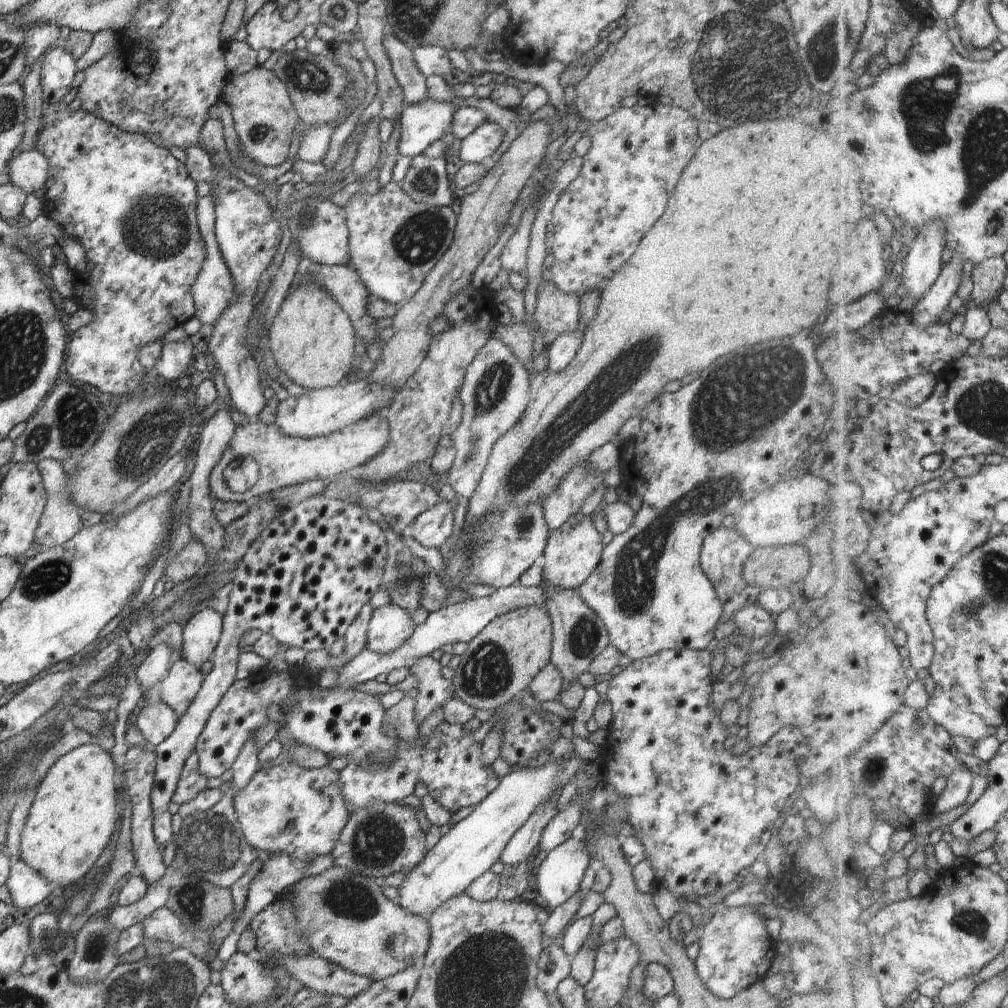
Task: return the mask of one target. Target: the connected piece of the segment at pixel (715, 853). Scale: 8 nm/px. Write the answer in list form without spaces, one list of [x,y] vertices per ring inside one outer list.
[[[666,649],[649,657],[634,661],[616,676],[611,676],[608,681],[606,692],[608,702],[610,702],[612,722],[607,730],[607,737],[604,743],[598,747],[599,761],[601,762],[601,779],[606,785],[612,785],[618,796],[625,799],[625,822],[632,826],[632,834],[639,840],[645,848],[650,866],[654,871],[654,883],[666,887],[673,896],[680,900],[696,902],[700,896],[708,896],[716,891],[722,890],[726,884],[732,882],[742,868],[748,868],[754,861],[760,860],[763,852],[767,849],[767,844],[772,835],[772,828],[776,826],[776,820],[780,816],[780,811],[792,794],[798,793],[807,788],[802,774],[802,768],[806,762],[809,748],[807,740],[802,736],[803,732],[795,726],[782,727],[768,742],[761,747],[750,747],[743,754],[735,755],[731,749],[726,749],[722,741],[728,736],[727,727],[720,721],[719,712],[713,707],[711,699],[713,693],[713,676],[711,664],[713,662],[711,653],[706,649],[697,651],[682,649],[681,651]]]

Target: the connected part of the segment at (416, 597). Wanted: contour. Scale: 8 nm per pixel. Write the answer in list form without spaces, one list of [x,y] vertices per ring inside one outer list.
[[[386,530],[387,563],[380,588],[386,588],[391,602],[410,614],[420,607],[423,580],[430,566],[413,555],[401,536]]]

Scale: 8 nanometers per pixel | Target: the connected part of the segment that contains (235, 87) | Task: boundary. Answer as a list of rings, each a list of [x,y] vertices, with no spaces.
[[[258,64],[244,74],[232,76],[223,89],[222,100],[230,107],[239,142],[250,160],[262,166],[278,166],[288,158],[299,116],[286,85],[274,72]]]

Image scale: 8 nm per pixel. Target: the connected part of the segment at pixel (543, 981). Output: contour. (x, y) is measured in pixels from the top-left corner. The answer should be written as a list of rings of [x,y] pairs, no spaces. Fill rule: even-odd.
[[[552,943],[542,949],[537,962],[537,987],[546,994],[556,992],[558,985],[570,977],[573,956]]]

